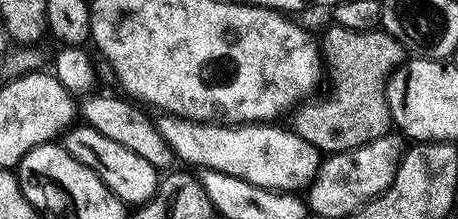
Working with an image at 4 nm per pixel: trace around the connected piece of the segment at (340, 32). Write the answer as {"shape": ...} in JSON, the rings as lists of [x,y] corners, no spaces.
{"shape":[[[330,26],[326,38],[322,38],[320,44],[324,51],[325,65],[328,67],[328,80],[330,76],[334,89],[331,90],[327,100],[322,100],[319,104],[305,103],[293,113],[293,116],[295,115],[293,131],[326,154],[352,150],[356,146],[364,146],[376,138],[387,135],[392,128],[392,96],[386,93],[386,83],[398,67],[399,69],[403,67],[408,56],[407,49],[403,48],[399,40],[381,30],[357,32],[337,26]]]}

